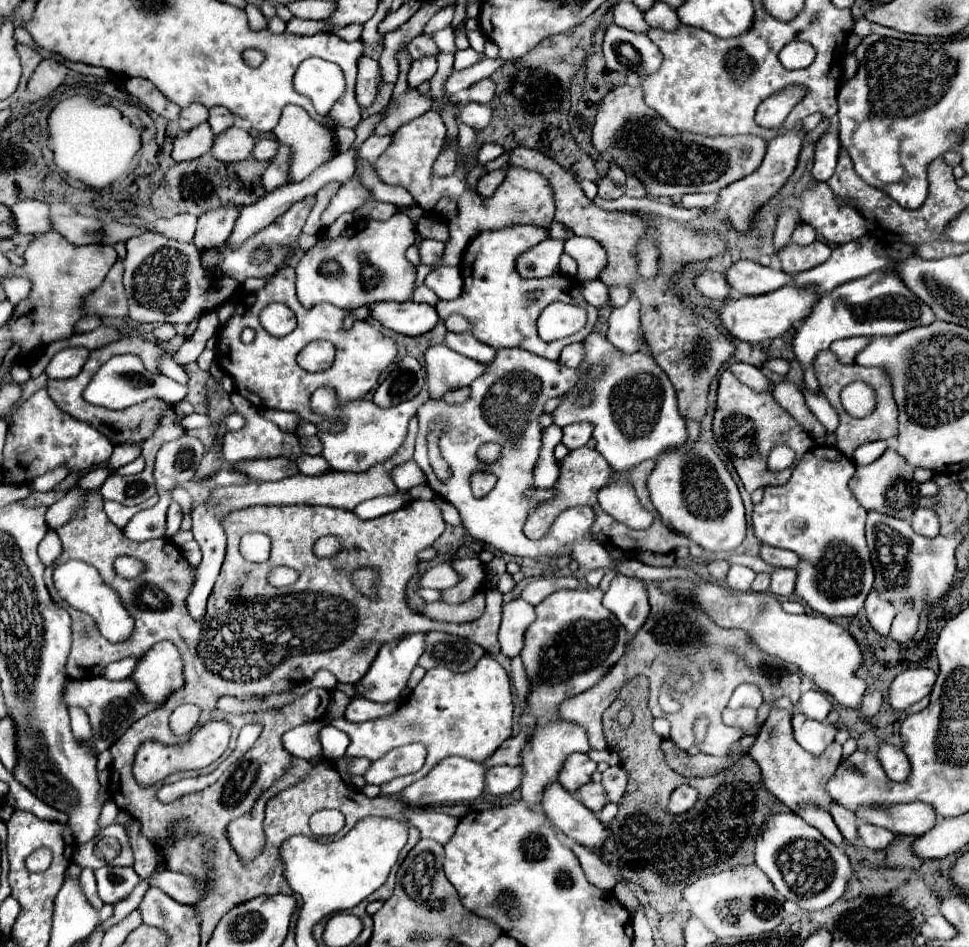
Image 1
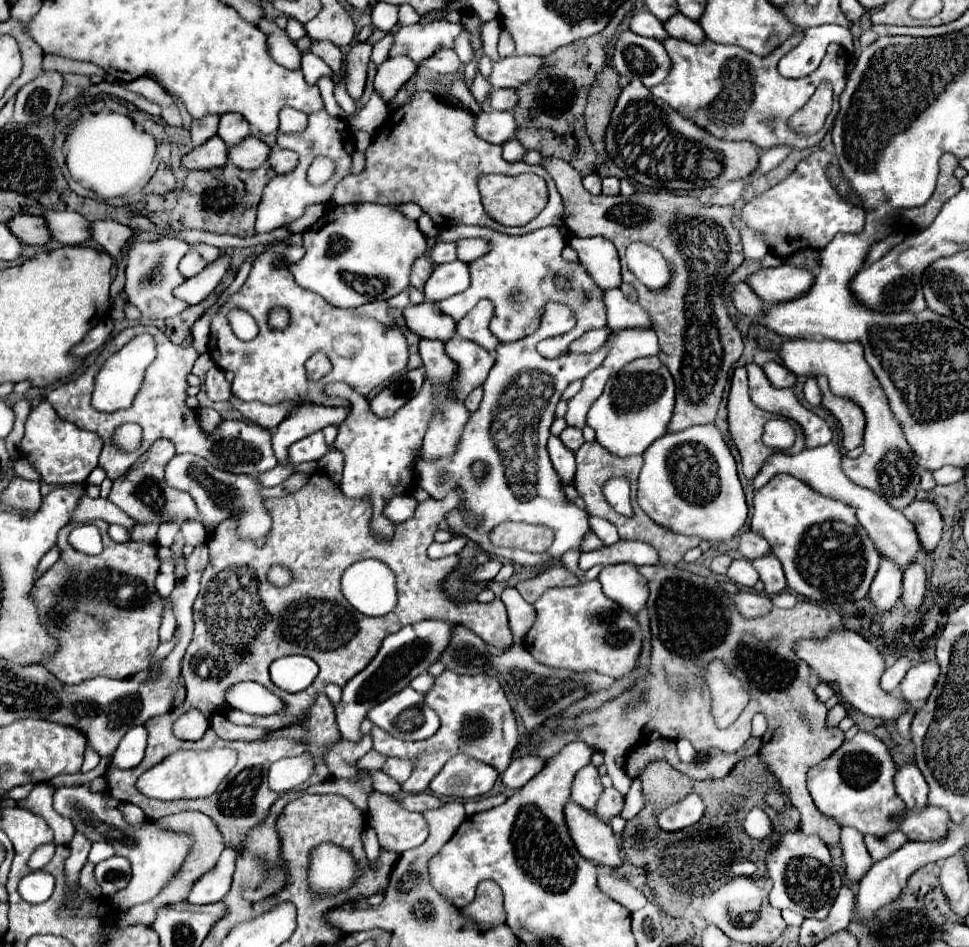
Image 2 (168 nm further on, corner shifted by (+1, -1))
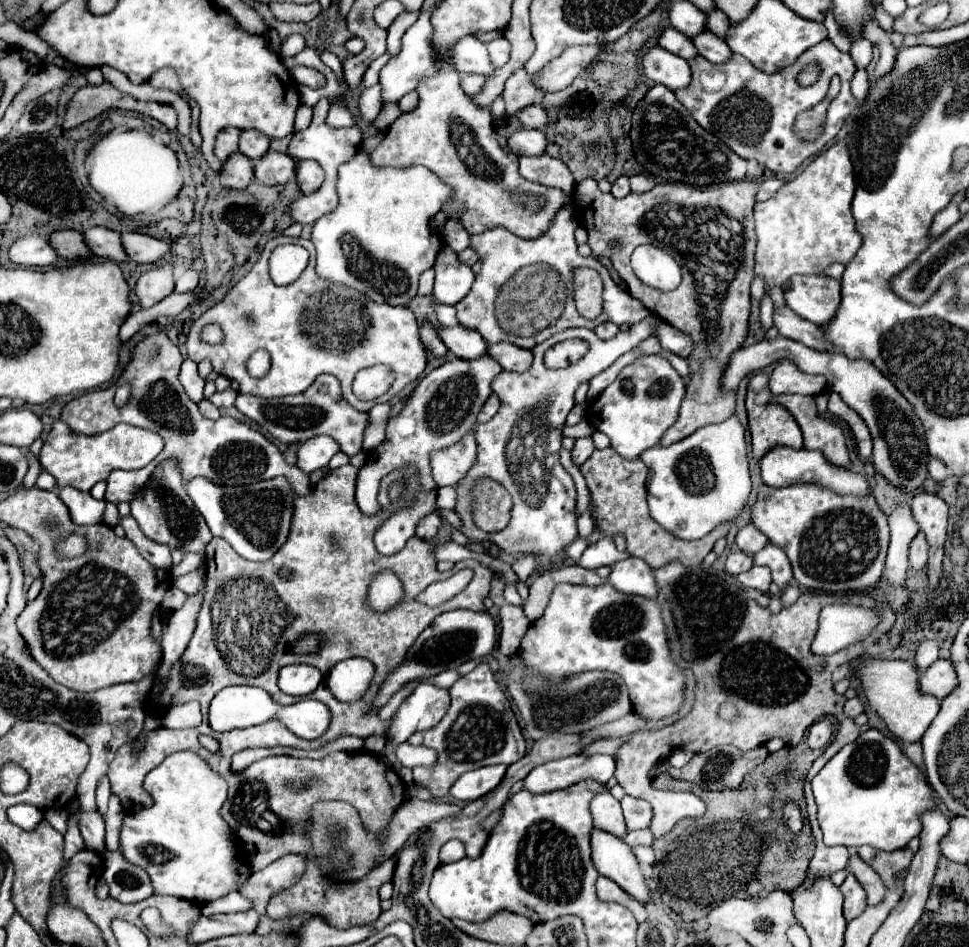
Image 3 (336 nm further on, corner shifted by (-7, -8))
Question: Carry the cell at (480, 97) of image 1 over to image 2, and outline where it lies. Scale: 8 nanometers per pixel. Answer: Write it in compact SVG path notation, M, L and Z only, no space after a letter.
M498 89L492 91L488 97L488 107L498 111L512 111L518 103L518 95L514 89Z

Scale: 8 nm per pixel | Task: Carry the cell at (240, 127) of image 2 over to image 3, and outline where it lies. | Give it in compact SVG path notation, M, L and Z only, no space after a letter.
M242 130L238 150L248 158L258 160L268 152L268 144L270 144L270 140L262 132L258 132L258 130Z

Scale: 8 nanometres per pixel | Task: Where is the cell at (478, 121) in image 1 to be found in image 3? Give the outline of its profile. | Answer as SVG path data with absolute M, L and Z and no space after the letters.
M518 128L508 138L508 148L516 156L538 156L546 150L546 136L542 130L528 130Z

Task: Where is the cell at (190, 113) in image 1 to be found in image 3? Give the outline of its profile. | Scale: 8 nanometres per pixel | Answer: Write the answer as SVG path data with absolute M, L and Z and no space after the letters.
M226 128L226 130L220 130L218 132L216 146L214 146L214 154L220 160L226 160L232 152L238 150L238 134L240 134L238 128Z

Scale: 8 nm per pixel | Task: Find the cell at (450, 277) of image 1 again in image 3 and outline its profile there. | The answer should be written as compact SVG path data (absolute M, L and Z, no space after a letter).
M444 246L434 264L436 270L436 284L434 284L434 298L440 304L456 304L460 302L474 284L474 272L470 266L458 262L456 252Z

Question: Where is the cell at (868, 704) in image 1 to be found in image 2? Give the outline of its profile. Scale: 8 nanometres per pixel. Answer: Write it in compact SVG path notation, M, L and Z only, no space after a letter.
M900 657L892 667L886 669L886 673L882 675L882 689L884 691L894 691L900 681L904 679L904 675L908 673L908 669L912 667L912 659L910 657Z

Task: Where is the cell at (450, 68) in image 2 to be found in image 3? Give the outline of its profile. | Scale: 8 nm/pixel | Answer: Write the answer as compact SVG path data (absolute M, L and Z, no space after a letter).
M462 74L462 90L466 90L466 94L478 94L482 90L486 78L482 78L482 74Z

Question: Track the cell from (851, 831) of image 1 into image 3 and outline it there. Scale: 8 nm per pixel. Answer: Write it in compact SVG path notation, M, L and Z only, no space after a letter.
M856 852L850 854L848 870L860 880L862 888L866 890L866 894L868 894L868 904L876 904L876 902L880 902L880 898L884 896L884 890L886 890L886 888L884 888L882 878L878 876L878 872L872 870L872 868L868 868L868 866L856 856Z

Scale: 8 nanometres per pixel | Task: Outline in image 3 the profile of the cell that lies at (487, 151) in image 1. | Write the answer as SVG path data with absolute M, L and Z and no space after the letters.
M540 154L538 158L520 156L520 174L526 180L540 182L544 186L554 186L554 188L566 190L568 194L574 190L574 184L576 184L566 164L548 154Z

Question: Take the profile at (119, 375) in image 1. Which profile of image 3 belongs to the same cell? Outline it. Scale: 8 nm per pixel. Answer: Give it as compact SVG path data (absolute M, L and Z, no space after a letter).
M130 384L118 386L118 388L116 388L116 396L114 396L114 404L116 404L118 408L122 408L122 406L128 404L128 400L130 400Z

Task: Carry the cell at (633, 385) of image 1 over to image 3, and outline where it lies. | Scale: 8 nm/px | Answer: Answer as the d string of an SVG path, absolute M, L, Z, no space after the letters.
M647 355L626 366L618 378L588 408L588 424L610 438L610 446L626 460L638 458L644 450L658 446L664 432L676 422L684 400L684 380L660 355Z

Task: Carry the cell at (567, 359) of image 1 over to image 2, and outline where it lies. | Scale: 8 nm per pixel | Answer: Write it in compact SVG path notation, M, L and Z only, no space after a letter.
M602 327L602 329L592 329L588 333L584 333L580 339L576 339L572 345L570 345L570 351L592 351L592 349L598 349L598 345L602 345L608 337L608 329Z

